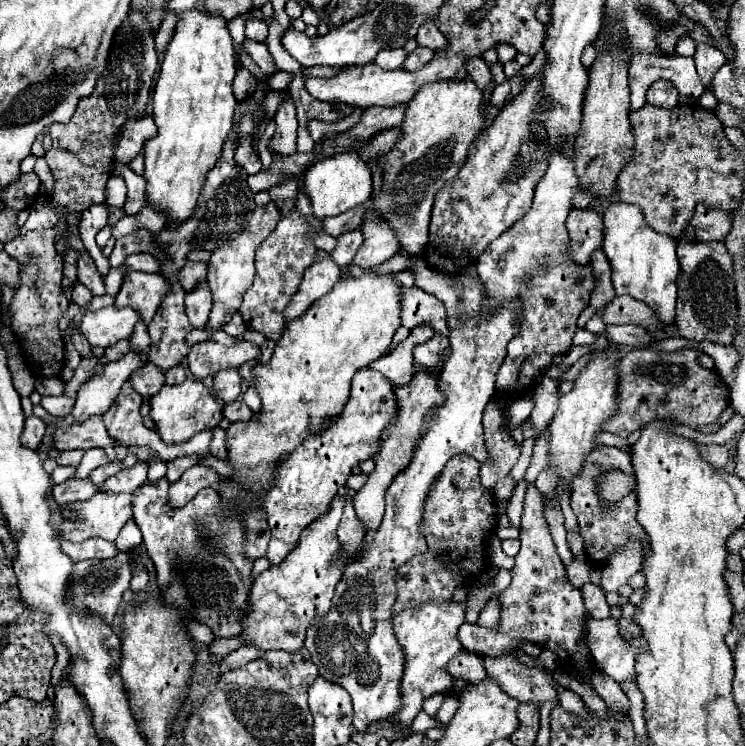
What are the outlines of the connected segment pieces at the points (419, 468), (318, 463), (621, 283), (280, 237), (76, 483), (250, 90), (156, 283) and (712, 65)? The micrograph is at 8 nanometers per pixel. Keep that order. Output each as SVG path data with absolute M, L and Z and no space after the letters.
M410 254L410 264L406 266L406 270L416 272L416 278L414 278L416 286L428 294L434 294L438 300L442 300L446 306L446 312L448 312L450 354L448 354L444 370L440 374L440 392L442 392L442 396L446 396L446 400L440 406L440 412L436 412L436 416L432 416L432 424L428 426L428 432L424 432L424 436L420 438L420 444L416 446L416 452L412 454L408 468L404 468L404 472L398 472L394 476L392 484L388 486L384 520L376 532L368 532L368 536L364 538L364 556L360 556L360 560L352 560L346 564L344 576L342 576L340 584L336 586L336 594L334 594L330 612L326 616L322 616L314 628L308 630L306 642L304 642L314 664L318 666L320 676L332 684L342 686L350 694L356 730L364 730L376 718L390 718L400 710L402 702L400 702L398 686L400 686L400 678L402 678L402 670L404 670L404 652L400 650L400 644L392 632L392 606L396 602L396 580L394 580L396 568L400 564L404 564L408 558L412 558L416 552L420 554L420 552L428 550L426 540L418 530L418 524L422 518L422 508L424 508L426 494L430 490L430 484L442 472L444 464L456 454L474 456L478 462L488 460L488 450L484 448L482 412L484 412L488 400L496 394L496 384L494 384L496 372L506 358L506 346L520 332L520 318L518 318L520 300L510 300L510 302L506 300L506 302L502 302L500 308L486 312L484 310L484 302L486 302L484 282L480 280L478 274L476 276L462 274L456 278L438 274L432 268L428 268L424 258L420 258L420 256L416 258L412 254Z
M362 368L352 380L350 398L340 418L330 428L304 440L302 446L298 446L278 464L280 468L276 470L274 484L262 502L272 532L266 552L270 566L280 564L280 560L284 560L284 556L288 556L288 552L298 544L300 532L308 524L312 524L316 516L322 516L328 510L328 504L332 504L336 490L350 478L352 468L376 454L382 430L398 414L396 396L392 392L392 384L384 376L380 376L380 372Z
M614 202L604 214L602 250L612 266L612 284L616 294L628 294L648 304L662 324L672 324L676 308L676 278L680 272L676 240L654 232L644 222L640 208L626 202Z
M292 210L288 216L284 216L278 222L276 230L258 246L256 278L252 288L244 294L242 308L240 308L246 328L258 330L274 342L280 340L286 328L284 308L288 306L288 300L296 294L296 288L300 286L300 276L304 276L304 270L316 260L318 248L312 242L314 236L316 230L310 228L310 224L306 224L306 220L300 216L300 210Z
M70 478L62 484L56 484L52 488L52 496L56 500L56 504L68 504L68 502L78 502L78 500L88 500L94 496L94 492L98 490L98 486L94 486L94 482L90 478Z
M240 68L234 78L234 96L242 102L250 94L254 94L254 90L256 90L256 80L252 78L252 74L246 68Z
M128 268L128 276L124 276L124 284L114 298L114 304L124 308L130 306L138 310L144 322L152 322L160 302L168 294L168 282L160 274L148 274Z
M698 42L694 60L696 60L696 68L698 68L698 74L700 74L702 82L704 82L704 86L710 90L712 76L714 76L716 70L718 70L720 66L724 66L724 62L726 62L724 54L722 54L718 48L710 46L710 44L702 44L702 42Z

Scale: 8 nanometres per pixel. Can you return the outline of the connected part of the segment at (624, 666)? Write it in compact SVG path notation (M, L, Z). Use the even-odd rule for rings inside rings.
M612 618L588 620L588 644L596 666L616 682L636 676L634 656L638 650L646 650L644 638L634 638L632 642L618 638L618 622Z

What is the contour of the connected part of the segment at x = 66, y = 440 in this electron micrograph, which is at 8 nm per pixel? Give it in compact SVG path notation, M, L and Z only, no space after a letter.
M92 416L80 424L72 424L68 428L56 428L52 432L52 446L56 450L104 448L110 452L112 438L108 436L100 416Z

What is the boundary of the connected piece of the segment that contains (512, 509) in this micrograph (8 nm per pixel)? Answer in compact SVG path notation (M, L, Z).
M522 478L520 482L518 482L518 486L516 486L516 490L514 490L514 496L512 496L512 500L510 500L510 504L508 504L508 510L506 510L506 514L508 514L508 518L510 518L510 522L512 522L512 526L520 526L520 514L522 514L522 498L524 498L524 492L526 492L526 480Z

